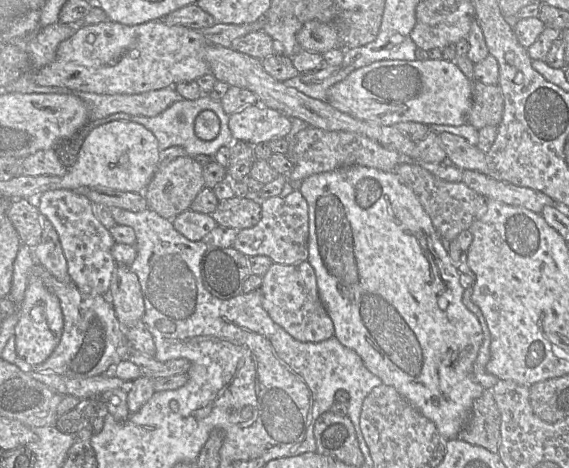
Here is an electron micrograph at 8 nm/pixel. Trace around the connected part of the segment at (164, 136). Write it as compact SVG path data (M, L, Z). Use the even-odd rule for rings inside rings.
M202 94L202 96L196 100L184 99L178 101L155 117L129 115L129 121L139 123L151 131L159 142L160 152L173 146L180 146L184 148L187 156L192 158L197 155L214 156L221 147L230 146L234 141L229 129L229 115L224 111L221 102L211 99L208 94ZM204 110L213 111L220 120L219 134L211 141L199 139L194 132L195 119L198 114Z

